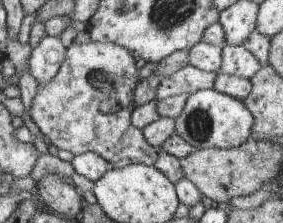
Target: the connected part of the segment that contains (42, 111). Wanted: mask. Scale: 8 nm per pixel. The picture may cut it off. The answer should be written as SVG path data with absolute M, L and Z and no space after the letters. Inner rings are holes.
M108 41L71 44L67 47L56 76L47 85L40 85L37 88L31 104L30 116L40 132L60 151L68 151L74 156L93 152L99 154L116 169L138 163L153 166L158 158L157 147L150 146L144 138L143 129L136 128L131 123L131 112L136 108L133 92L140 82L139 71L136 68L135 58L120 45Z

